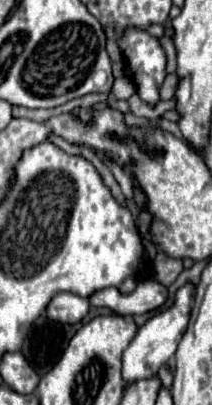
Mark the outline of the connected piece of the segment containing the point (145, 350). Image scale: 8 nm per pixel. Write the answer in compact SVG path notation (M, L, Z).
M185 285L177 291L177 301L173 305L173 309L165 309L161 313L157 313L155 317L151 317L133 337L131 345L123 351L123 381L125 385L141 381L141 379L151 379L157 375L159 367L165 365L177 349L177 343L181 341L181 335L185 333L185 327L189 323L189 313L191 313L191 301L193 301L193 285Z

